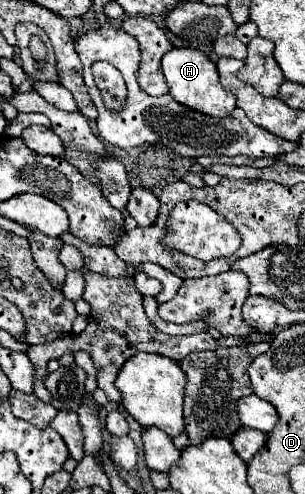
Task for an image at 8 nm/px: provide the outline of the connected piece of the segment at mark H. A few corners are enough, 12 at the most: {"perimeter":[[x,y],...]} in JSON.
{"perimeter":[[198,48],[162,58],[170,96],[224,118],[236,98]]}

